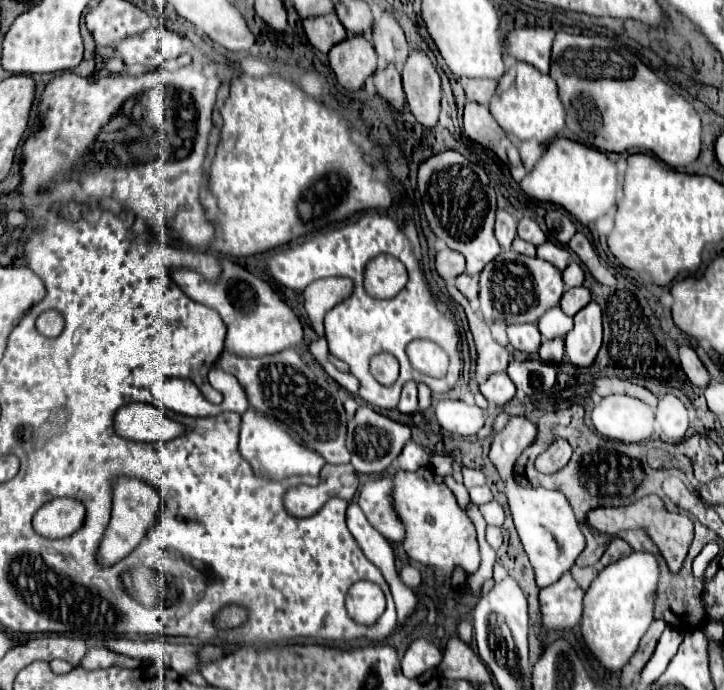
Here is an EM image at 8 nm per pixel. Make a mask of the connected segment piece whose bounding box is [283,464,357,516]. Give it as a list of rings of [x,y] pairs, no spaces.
[[[325,464],[319,478],[321,482],[315,488],[305,488],[307,494],[295,496],[295,490],[293,490],[293,498],[285,496],[283,502],[291,516],[309,516],[309,514],[297,514],[299,510],[295,508],[313,508],[317,512],[319,508],[323,508],[323,504],[329,498],[351,500],[357,492],[357,474],[351,468],[351,464],[343,464],[343,466]]]

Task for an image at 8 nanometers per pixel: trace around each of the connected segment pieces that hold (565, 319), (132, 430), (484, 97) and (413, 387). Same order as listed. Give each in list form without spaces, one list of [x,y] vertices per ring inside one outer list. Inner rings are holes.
[[[553,306],[545,310],[545,314],[539,318],[539,332],[543,338],[555,338],[555,336],[565,336],[573,328],[573,318],[567,316],[561,306]]]
[[[131,402],[121,406],[115,414],[115,432],[127,440],[141,442],[169,442],[173,438],[189,434],[189,428],[165,418],[153,404]]]
[[[473,78],[473,80],[465,82],[467,100],[473,100],[473,102],[479,102],[479,104],[485,104],[485,106],[491,102],[495,90],[497,90],[497,82],[495,80]]]
[[[407,382],[403,386],[403,392],[401,392],[401,400],[397,404],[397,410],[403,412],[403,414],[413,414],[417,412],[417,383]]]

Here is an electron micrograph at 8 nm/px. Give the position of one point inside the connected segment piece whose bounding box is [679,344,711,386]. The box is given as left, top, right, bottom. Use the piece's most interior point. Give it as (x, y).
(691, 365)

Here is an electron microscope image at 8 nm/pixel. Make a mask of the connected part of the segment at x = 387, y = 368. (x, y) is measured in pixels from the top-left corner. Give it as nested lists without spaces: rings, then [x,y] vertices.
[[[377,354],[371,358],[371,374],[381,384],[393,384],[399,376],[399,362],[391,354]]]

